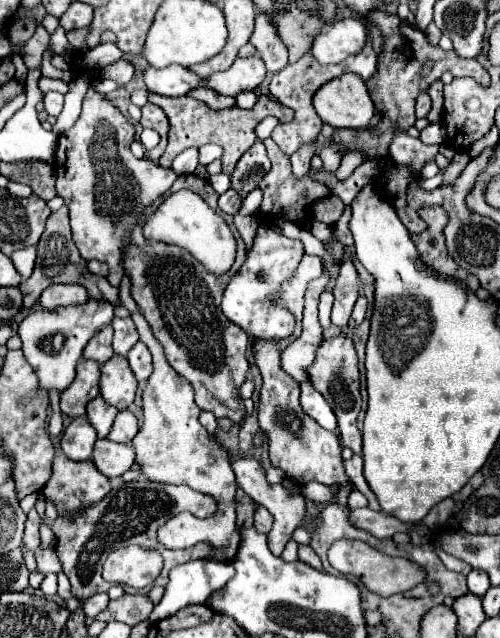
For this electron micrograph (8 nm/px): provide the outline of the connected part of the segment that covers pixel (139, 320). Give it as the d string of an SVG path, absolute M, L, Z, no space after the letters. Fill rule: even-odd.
M134 312L132 320L138 328L140 340L148 346L154 358L154 372L148 378L148 384L142 392L144 420L138 434L130 442L130 446L136 452L136 464L140 464L140 474L154 482L186 484L196 492L202 492L216 500L216 512L208 518L200 520L190 512L180 512L172 516L164 526L158 528L158 540L166 548L188 548L206 542L214 548L206 558L222 562L228 558L226 552L236 534L236 486L234 486L234 474L230 472L228 456L222 448L218 448L212 440L208 440L206 428L198 422L202 410L194 402L192 384L188 384L188 380L184 380L168 364L164 348L154 338L144 314Z

